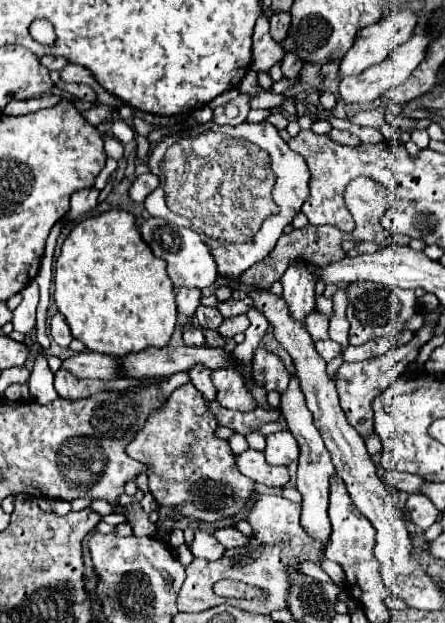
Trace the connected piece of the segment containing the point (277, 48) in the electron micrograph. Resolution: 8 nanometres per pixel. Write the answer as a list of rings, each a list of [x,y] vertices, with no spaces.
[[[260,16],[252,34],[252,64],[250,68],[256,72],[268,72],[272,66],[280,64],[284,58],[282,46],[272,40],[268,32],[268,18]]]

